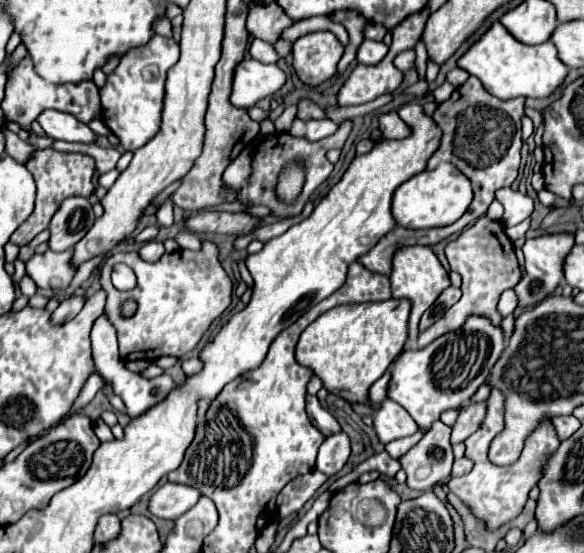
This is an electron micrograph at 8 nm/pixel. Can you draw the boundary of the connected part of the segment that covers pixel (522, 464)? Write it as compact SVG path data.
M496 388L488 396L488 412L486 412L484 422L468 440L464 440L466 458L474 462L472 472L448 482L448 488L470 508L470 512L474 514L476 520L484 522L486 530L490 530L490 532L508 524L512 518L516 518L522 512L522 508L528 500L528 492L537 485L542 476L544 462L560 444L554 424L548 418L544 418L536 426L536 430L526 438L526 444L524 444L520 458L510 466L496 466L488 460L488 448L490 448L492 438L502 430L502 426L504 426L504 392Z

